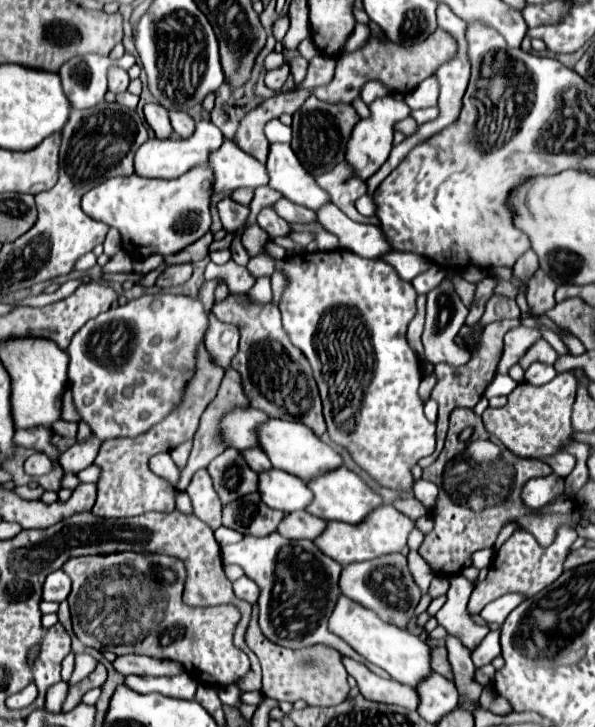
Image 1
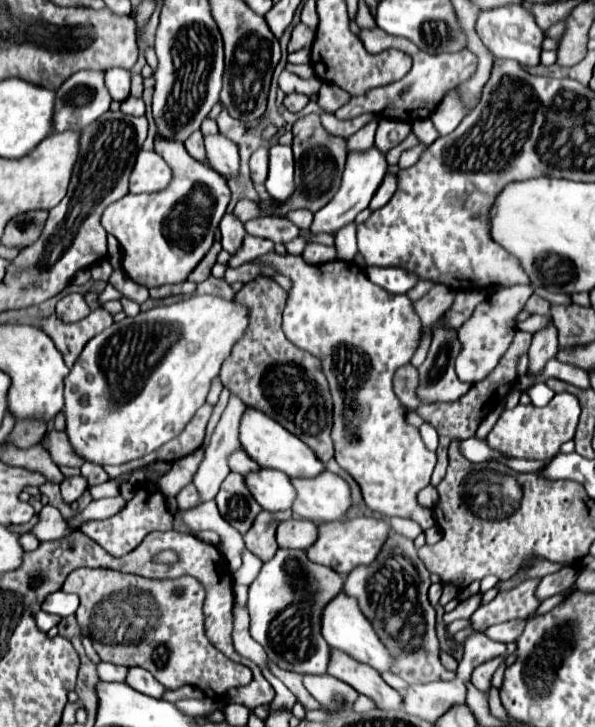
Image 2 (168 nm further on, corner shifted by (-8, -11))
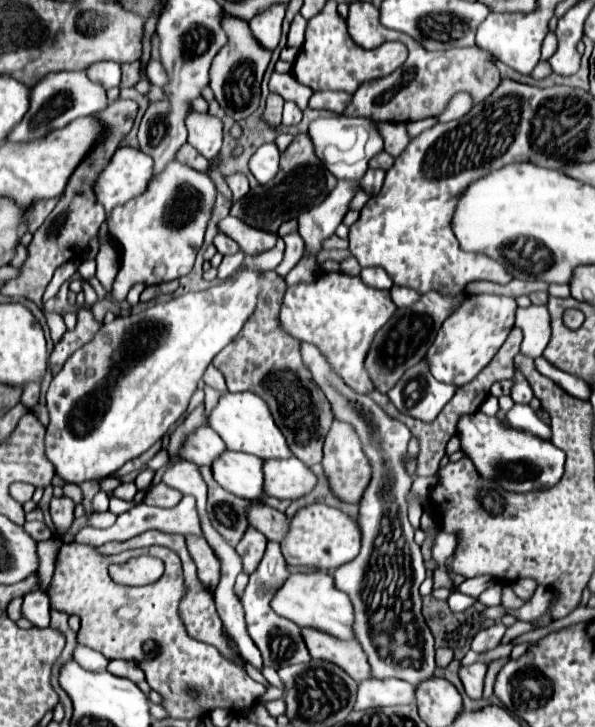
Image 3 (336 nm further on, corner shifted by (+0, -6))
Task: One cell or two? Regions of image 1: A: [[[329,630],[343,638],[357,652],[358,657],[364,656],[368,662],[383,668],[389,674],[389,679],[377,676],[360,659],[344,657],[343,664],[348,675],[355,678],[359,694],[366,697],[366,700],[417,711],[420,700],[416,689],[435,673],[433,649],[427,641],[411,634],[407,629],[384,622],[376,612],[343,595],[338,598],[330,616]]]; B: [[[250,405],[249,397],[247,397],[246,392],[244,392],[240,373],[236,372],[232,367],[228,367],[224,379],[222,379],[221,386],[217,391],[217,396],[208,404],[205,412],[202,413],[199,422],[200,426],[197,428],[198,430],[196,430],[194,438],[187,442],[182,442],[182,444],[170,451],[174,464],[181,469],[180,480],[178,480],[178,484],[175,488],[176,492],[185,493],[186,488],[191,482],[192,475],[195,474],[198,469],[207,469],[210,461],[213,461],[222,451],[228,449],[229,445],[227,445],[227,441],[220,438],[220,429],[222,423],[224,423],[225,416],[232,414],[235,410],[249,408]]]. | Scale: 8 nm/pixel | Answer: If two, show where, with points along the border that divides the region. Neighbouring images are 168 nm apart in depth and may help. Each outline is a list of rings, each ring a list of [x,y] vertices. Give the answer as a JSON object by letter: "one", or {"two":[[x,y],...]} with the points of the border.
{"A":{"two":[[389,679],[394,679],[415,689]]},"B":{"two":[[193,439],[190,453],[181,469]]}}

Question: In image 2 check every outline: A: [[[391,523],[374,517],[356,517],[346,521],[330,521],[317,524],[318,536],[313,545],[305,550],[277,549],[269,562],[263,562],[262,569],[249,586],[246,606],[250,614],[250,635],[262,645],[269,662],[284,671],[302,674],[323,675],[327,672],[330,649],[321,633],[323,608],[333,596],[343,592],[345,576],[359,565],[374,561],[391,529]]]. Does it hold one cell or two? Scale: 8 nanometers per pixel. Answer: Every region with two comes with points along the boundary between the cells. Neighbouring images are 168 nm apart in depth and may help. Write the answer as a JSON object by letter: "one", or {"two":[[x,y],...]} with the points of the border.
{"A":{"two":[[305,550],[305,556],[311,562],[329,566],[344,576]]}}

